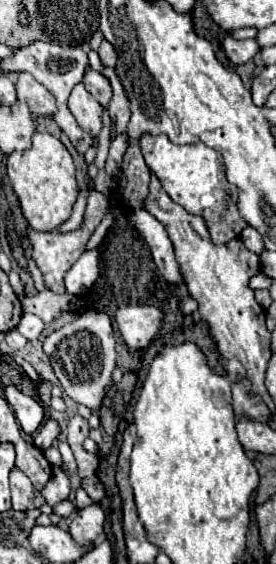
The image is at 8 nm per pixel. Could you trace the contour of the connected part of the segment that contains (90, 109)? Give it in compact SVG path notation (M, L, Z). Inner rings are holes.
M82 81L72 89L72 93L68 97L68 109L74 115L76 123L86 133L90 133L92 137L98 137L100 127L102 127L102 121L100 121L102 105L86 91L86 87L84 87Z

